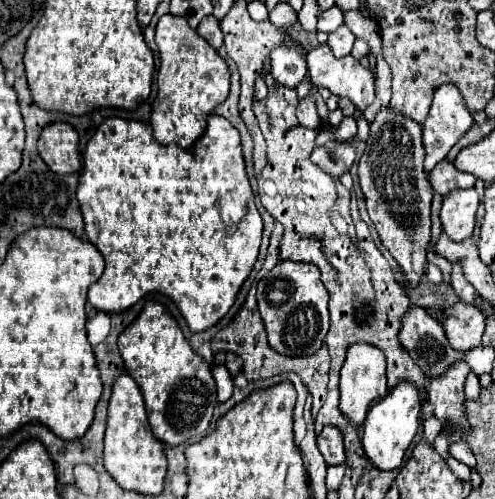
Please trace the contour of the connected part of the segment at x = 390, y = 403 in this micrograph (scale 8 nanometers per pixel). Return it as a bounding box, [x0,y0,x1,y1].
[361,381,421,471]

